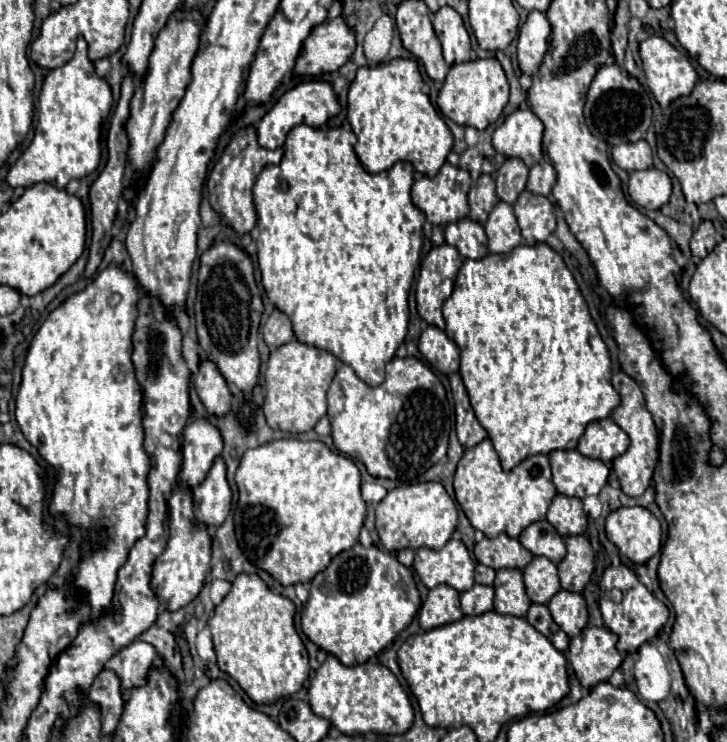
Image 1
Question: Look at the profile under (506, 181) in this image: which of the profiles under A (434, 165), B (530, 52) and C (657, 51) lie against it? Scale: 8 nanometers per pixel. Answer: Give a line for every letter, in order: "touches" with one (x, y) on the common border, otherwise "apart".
A: apart
B: apart
C: apart

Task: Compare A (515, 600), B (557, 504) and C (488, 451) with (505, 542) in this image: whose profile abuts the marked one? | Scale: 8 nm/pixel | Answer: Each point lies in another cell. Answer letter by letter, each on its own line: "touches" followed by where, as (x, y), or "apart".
A: touches (510, 568)
B: apart
C: touches (502, 533)

